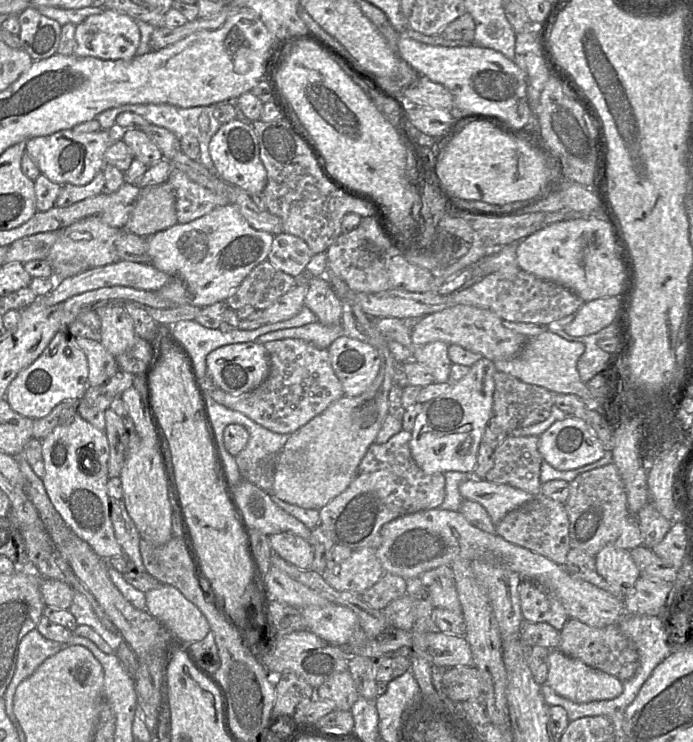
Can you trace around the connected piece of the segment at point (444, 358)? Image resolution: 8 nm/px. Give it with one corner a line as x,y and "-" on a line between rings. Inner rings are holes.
434,341
423,346
415,346
413,359
430,369
435,383
447,382
452,362
448,356
449,344
443,341

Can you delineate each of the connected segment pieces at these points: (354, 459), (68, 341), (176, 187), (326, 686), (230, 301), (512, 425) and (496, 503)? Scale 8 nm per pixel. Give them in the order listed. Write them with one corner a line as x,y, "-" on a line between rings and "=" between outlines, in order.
326,270
324,276
342,300
340,323
344,335
373,346
379,354
380,368
365,392
355,397
344,395
333,401
322,413
290,434
276,456
274,489
277,496
290,504
315,510
321,509
348,488
362,458
375,442
388,414
388,395
396,361
388,348
387,338
377,329
374,320
353,300
355,292
330,270
=
60,330
37,360
14,378
4,398
17,413
31,419
41,419
62,402
79,401
90,387
88,377
87,356
66,330
=
178,151
170,163
172,169
167,183
170,184
175,194
178,223
191,222
218,207
231,204
238,208
243,217
256,230
266,231
273,235
279,235
284,232
283,224
279,217
268,210
259,210
248,192
226,183
215,172
206,169
199,160
192,160
181,151
=
348,669
334,674
316,688
316,696
322,700
333,701
338,710
350,710
359,698
=
267,259
246,276
225,302
235,311
246,305
264,310
295,286
295,277
276,269
=
501,371
494,374
494,384
492,414
488,423
491,427
499,428
509,435
515,429
537,424
550,416
555,393
=
472,478
459,486
463,499
482,505
493,523
498,524
507,513
530,501
534,495
508,484
497,484

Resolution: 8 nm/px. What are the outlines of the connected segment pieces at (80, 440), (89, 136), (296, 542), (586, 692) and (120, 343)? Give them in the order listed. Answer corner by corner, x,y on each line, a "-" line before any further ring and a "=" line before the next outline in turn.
78,413
70,414
67,418
63,418
61,423
42,440
42,453
45,465
45,475
42,480
46,492
55,510
67,526
80,539
88,543
102,559
122,557
126,561
127,571
134,570
132,562
116,541
110,518
110,496
107,492
107,483
110,479
108,474
110,447
105,431
96,428
=
63,129
47,136
30,138
26,142
25,153
35,162
40,172
54,183
86,185
102,171
104,153
110,144
110,132
99,129
95,132
76,132
=
286,532
272,534
268,539
273,553
302,570
310,570
314,550
308,540
=
553,649
548,655
548,674
546,683
560,696
575,703
612,700
623,691
623,683
614,676
594,669
582,661
=
108,304
96,309
101,319
102,345
117,357
135,344
136,332
132,318
122,304

